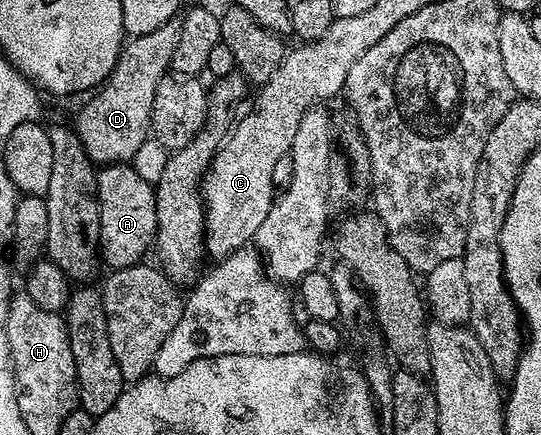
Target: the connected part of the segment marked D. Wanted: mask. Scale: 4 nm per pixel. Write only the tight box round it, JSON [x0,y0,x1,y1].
[74,18,181,163]

